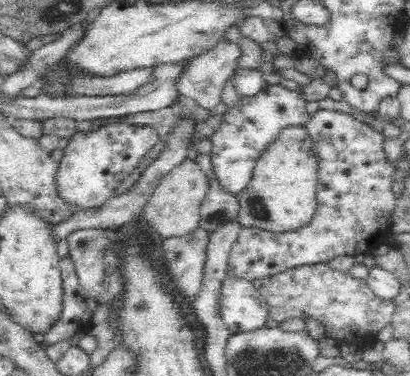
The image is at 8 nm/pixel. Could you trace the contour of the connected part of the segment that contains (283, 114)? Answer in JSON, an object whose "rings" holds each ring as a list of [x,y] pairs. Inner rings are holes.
{"rings":[[[265,83],[256,96],[239,97],[222,117],[218,130],[208,137],[212,141],[212,169],[220,184],[233,194],[239,193],[249,183],[257,157],[277,133],[289,125],[305,126],[309,117],[302,92],[289,90],[281,84]]]}

